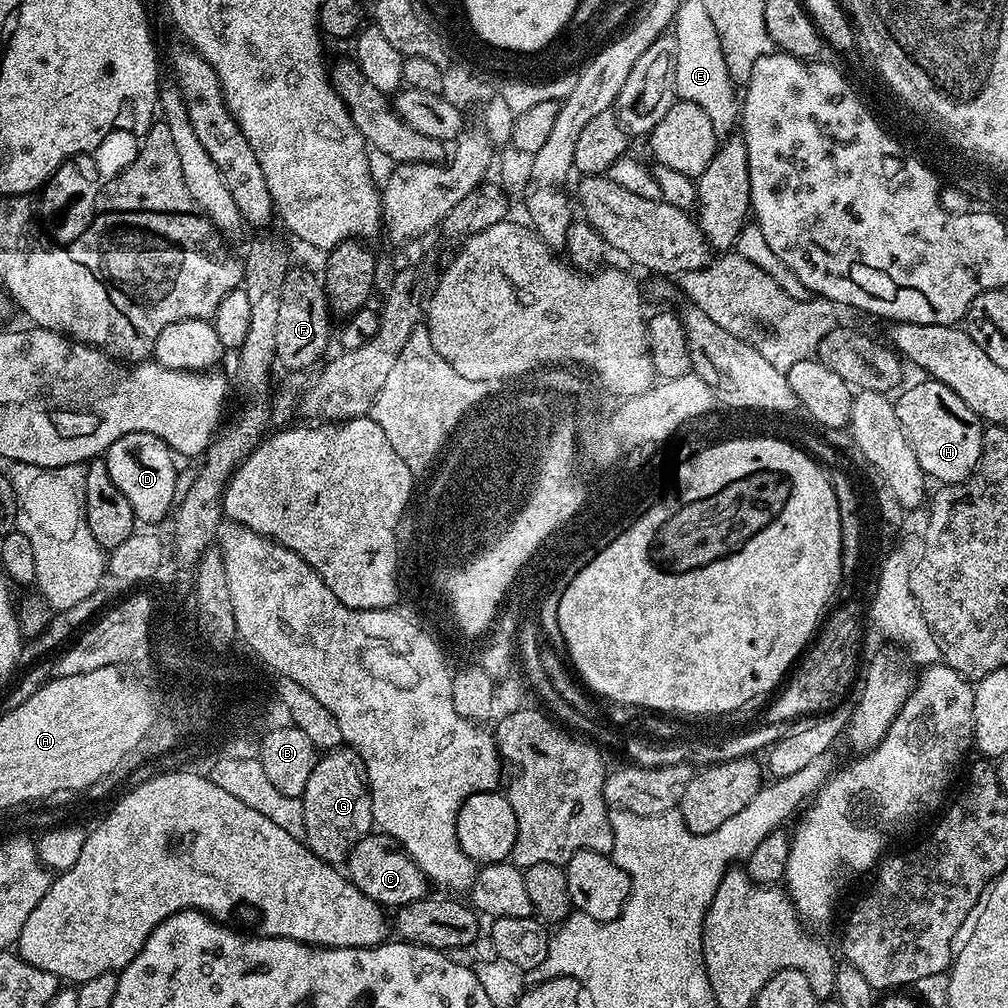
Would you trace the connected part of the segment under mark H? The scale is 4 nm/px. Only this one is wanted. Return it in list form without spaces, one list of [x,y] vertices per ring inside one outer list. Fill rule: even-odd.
[[[924,378],[921,381],[921,384],[906,389],[900,397],[895,397],[898,422],[902,422],[906,438],[914,454],[918,454],[918,466],[922,466],[925,477],[932,479],[933,476],[934,479],[940,480],[936,482],[941,485],[956,484],[959,480],[966,479],[976,469],[984,441],[985,425],[980,417],[974,414],[974,410],[970,410],[970,406],[966,406],[966,402],[962,402],[962,398],[954,394],[954,390],[950,390],[950,386],[931,378]]]

